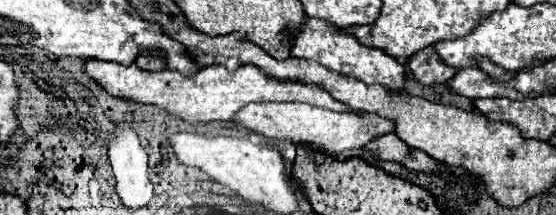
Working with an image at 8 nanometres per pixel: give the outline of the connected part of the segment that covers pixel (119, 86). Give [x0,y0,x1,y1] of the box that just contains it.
[86,60,350,122]

